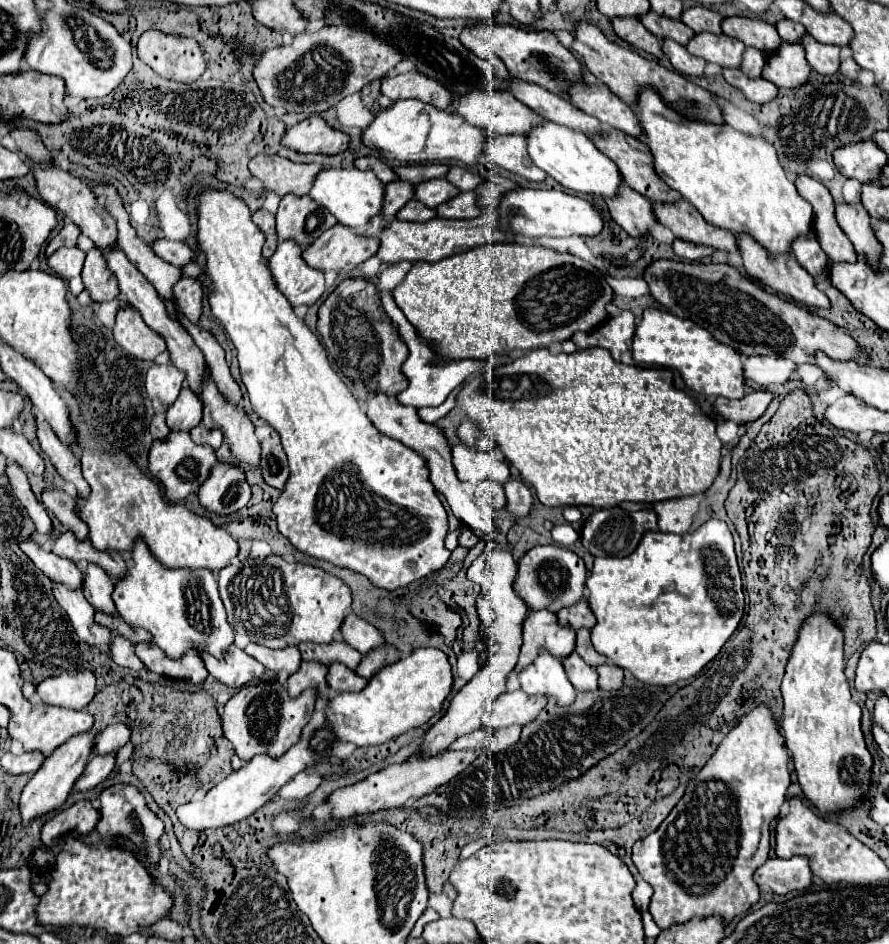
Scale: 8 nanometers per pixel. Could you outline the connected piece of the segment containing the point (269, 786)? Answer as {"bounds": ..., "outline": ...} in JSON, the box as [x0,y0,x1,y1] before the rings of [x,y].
{"bounds":[177,737,315,831],"outline":[[[303,737],[295,747],[291,747],[283,757],[273,759],[267,755],[255,755],[249,763],[245,763],[239,771],[233,771],[227,779],[209,789],[201,799],[191,799],[189,803],[177,809],[179,823],[193,831],[219,829],[231,823],[239,823],[241,819],[253,815],[259,807],[263,807],[289,779],[293,779],[307,765],[315,763],[315,757],[309,747],[309,737]]]}

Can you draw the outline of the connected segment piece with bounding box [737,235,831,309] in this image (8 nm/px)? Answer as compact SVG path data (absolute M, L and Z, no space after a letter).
M739 235L737 243L739 243L739 251L741 251L741 257L743 257L743 263L745 263L745 271L747 271L747 275L751 279L759 281L763 287L771 287L779 295L791 297L795 303L801 303L805 307L821 307L821 309L829 309L831 307L829 297L821 289L817 289L815 279L795 261L793 255L777 257L777 261L771 261L767 257L767 251L757 241L751 241L751 237Z

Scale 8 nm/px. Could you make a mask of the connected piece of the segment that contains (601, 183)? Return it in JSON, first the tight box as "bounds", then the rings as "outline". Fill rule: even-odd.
{"bounds":[527,121,623,201],"outline":[[[545,121],[543,125],[535,127],[535,131],[531,131],[531,135],[527,137],[527,145],[533,163],[541,167],[549,177],[559,181],[563,187],[575,193],[601,197],[605,201],[617,197],[617,189],[623,183],[623,175],[619,173],[615,161],[603,155],[587,135]]]}

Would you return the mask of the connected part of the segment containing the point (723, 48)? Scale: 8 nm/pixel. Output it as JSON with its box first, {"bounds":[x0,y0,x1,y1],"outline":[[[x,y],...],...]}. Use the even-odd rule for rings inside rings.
{"bounds":[687,33,745,67],"outline":[[[699,33],[691,39],[691,45],[687,45],[687,51],[695,57],[701,57],[709,63],[715,63],[719,67],[741,67],[745,45],[725,37],[725,35],[713,35],[713,33]]]}

